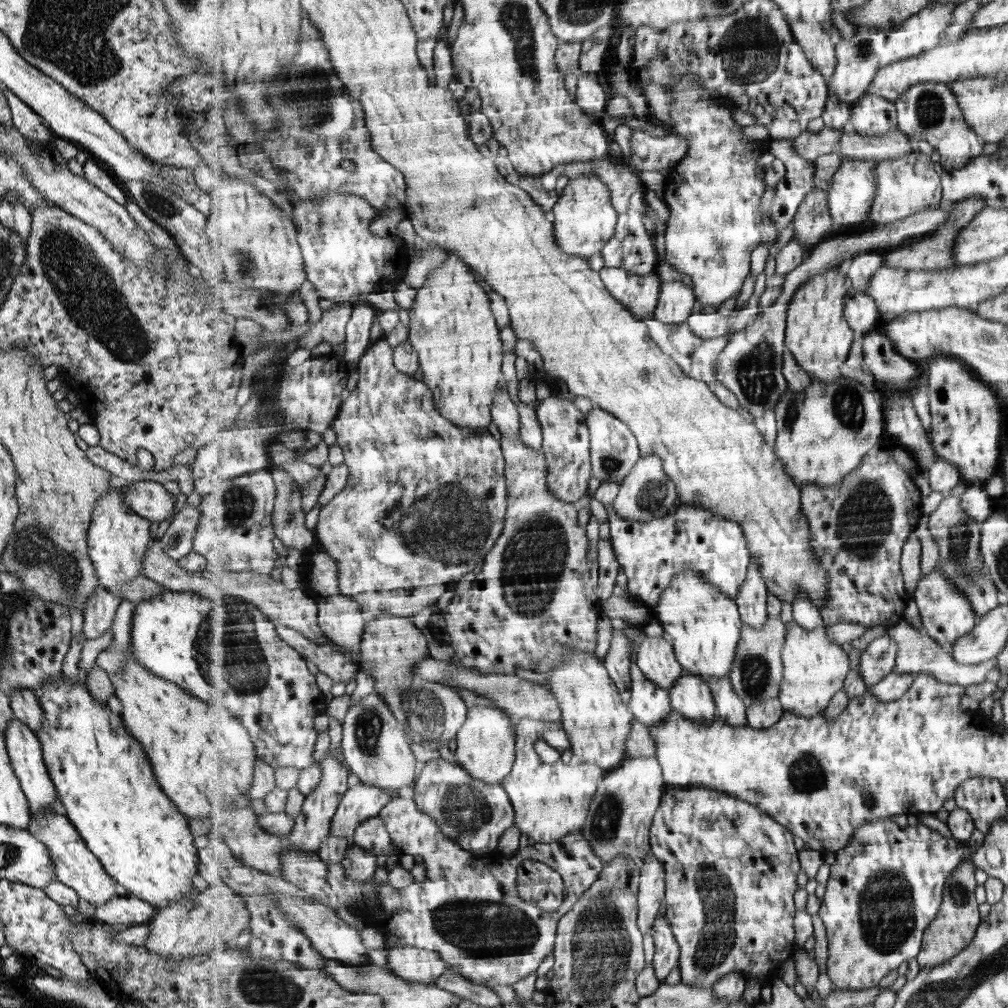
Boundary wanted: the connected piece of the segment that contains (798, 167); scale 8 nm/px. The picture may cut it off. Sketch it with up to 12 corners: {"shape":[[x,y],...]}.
{"shape":[[796,139],[770,150],[786,168],[776,185],[771,216],[779,230],[793,224],[815,188],[816,161],[804,159]]}

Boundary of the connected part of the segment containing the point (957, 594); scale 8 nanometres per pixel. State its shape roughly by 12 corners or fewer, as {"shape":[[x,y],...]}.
{"shape":[[937,566],[913,600],[923,631],[939,644],[979,622],[971,599]]}

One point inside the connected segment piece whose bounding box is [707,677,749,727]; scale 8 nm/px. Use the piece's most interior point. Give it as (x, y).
(731, 708)

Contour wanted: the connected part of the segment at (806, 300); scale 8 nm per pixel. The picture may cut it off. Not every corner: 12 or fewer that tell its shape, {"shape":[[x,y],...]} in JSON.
{"shape":[[841,268],[807,280],[787,311],[786,347],[834,383],[859,336]]}

